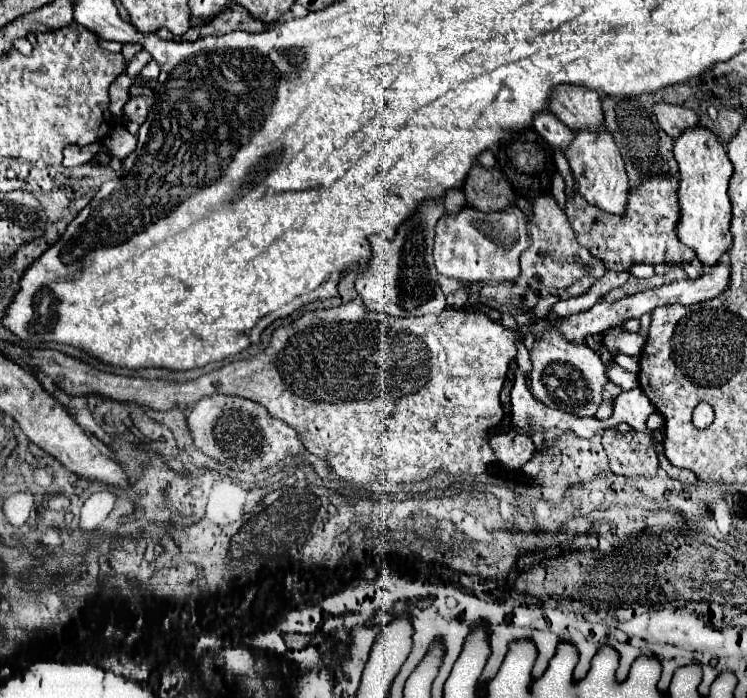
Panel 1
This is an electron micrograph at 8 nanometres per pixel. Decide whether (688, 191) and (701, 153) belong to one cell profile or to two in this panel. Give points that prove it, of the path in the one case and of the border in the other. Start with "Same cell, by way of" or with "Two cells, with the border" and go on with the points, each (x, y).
Same cell, by way of (690, 190), (696, 168)

